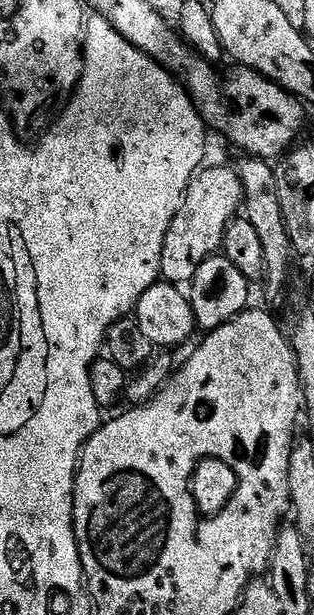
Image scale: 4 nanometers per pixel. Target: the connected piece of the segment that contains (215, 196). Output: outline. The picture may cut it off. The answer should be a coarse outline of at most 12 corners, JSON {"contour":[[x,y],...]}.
{"contour":[[233,168],[195,173],[164,239],[179,287],[223,248],[241,209]]}

